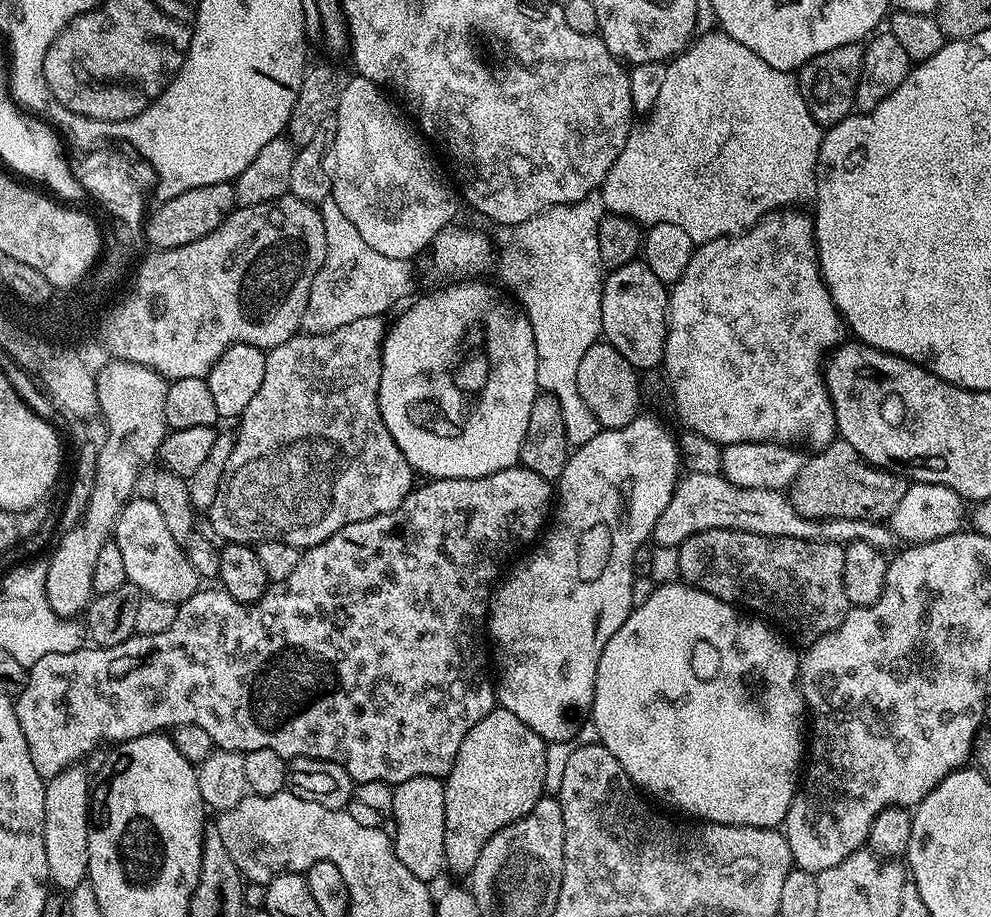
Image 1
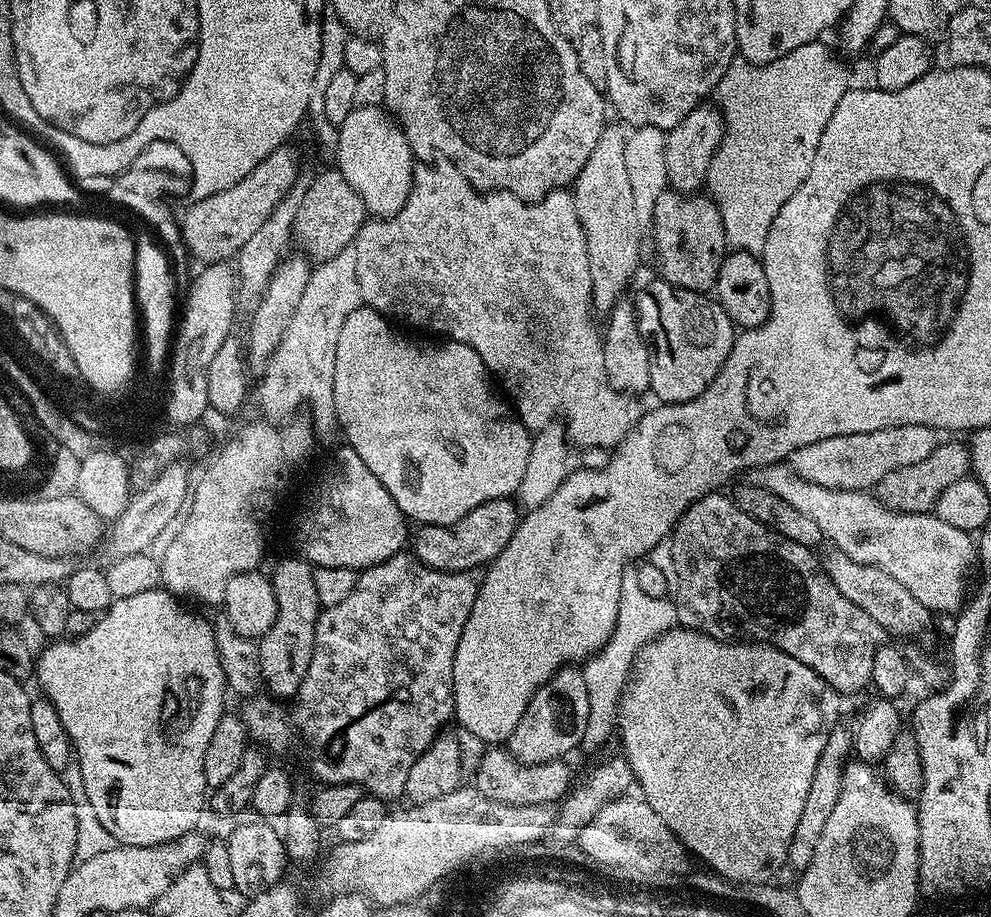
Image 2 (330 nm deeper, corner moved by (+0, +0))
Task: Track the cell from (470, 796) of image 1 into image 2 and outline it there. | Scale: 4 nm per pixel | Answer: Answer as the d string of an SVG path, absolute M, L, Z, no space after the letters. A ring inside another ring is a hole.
M565 666L557 670L545 684L532 695L532 701L526 706L518 726L508 735L507 751L522 764L551 764L565 759L567 752L572 752L583 745L586 734L586 722L590 722L590 698L586 694L586 678L576 666Z

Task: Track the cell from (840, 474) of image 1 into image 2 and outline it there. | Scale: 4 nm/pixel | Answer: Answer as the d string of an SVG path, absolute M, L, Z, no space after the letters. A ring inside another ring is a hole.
M937 443L930 458L922 458L922 462L914 462L911 466L896 468L886 478L876 483L874 495L880 503L896 512L931 513L935 509L938 498L942 498L942 490L946 486L954 486L954 482L965 479L969 475L972 458L967 447L960 444Z

